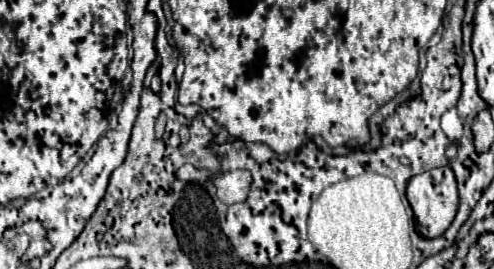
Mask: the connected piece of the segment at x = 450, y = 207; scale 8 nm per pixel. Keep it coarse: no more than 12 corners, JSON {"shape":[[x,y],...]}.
{"shape":[[431,169],[407,185],[417,233],[435,239],[455,219],[451,169]]}

